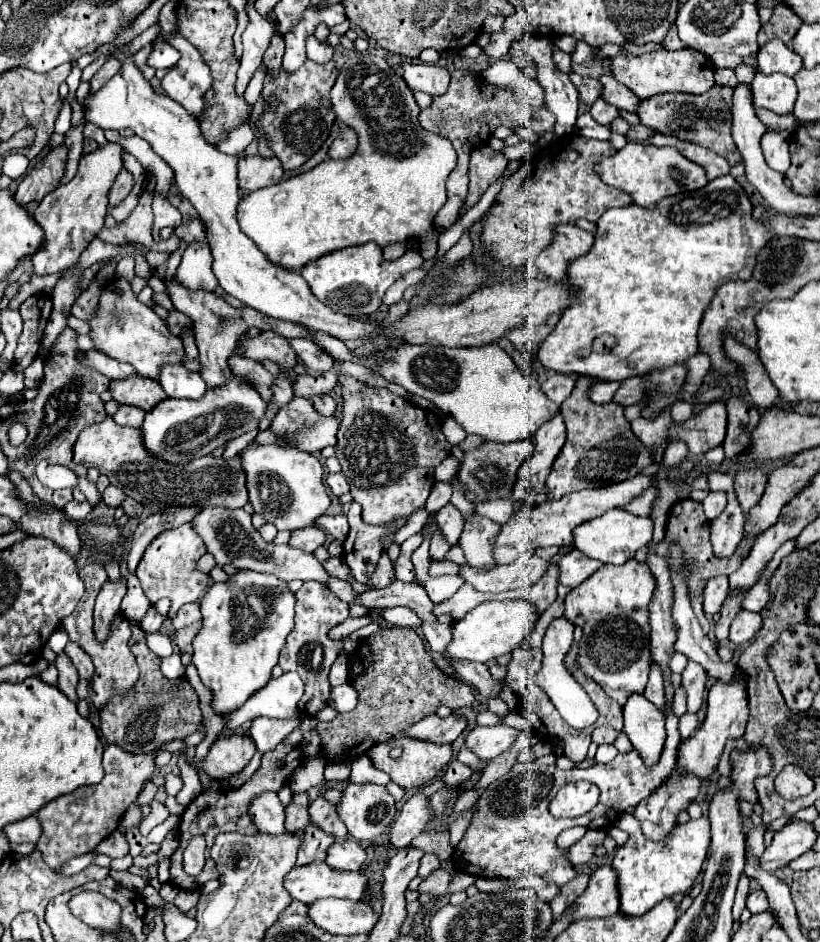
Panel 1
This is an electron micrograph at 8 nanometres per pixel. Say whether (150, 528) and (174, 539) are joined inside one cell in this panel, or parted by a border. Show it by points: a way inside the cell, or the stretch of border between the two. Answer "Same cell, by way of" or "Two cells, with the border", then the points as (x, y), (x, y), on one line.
Two cells, with the border (135, 574), (146, 548), (148, 548), (156, 536), (159, 536), (162, 532), (182, 526), (182, 524), (191, 523)

